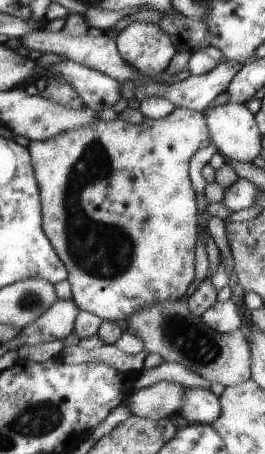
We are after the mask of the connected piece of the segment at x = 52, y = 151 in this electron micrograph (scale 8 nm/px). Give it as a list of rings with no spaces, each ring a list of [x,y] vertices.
[[[174,107],[169,114],[163,115],[160,119],[143,117],[141,122],[136,125],[118,119],[109,122],[99,120],[98,124],[92,127],[67,129],[45,140],[29,141],[26,149],[30,154],[30,162],[33,166],[33,174],[37,180],[38,190],[41,192],[42,229],[58,257],[66,265],[66,279],[70,282],[72,301],[79,311],[94,314],[102,321],[123,320],[134,313],[134,310],[143,309],[144,306],[158,302],[174,301],[185,294],[193,268],[185,266],[183,262],[191,262],[191,248],[195,246],[195,238],[197,238],[197,226],[195,226],[197,220],[195,220],[195,212],[191,212],[191,200],[195,200],[196,196],[191,190],[188,164],[193,153],[206,147],[209,143],[210,134],[208,133],[205,115],[202,112],[183,107]]]

